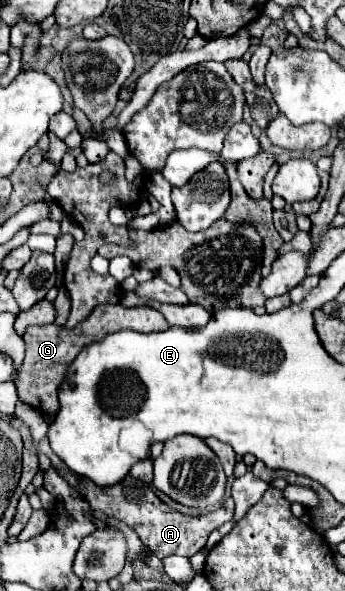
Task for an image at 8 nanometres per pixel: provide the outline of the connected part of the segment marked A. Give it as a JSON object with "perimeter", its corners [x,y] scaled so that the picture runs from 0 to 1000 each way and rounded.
{"perimeter":[[[362,807],[351,817],[339,817],[328,824],[281,824],[270,814],[241,810],[235,834],[252,841],[270,865],[293,865],[304,871],[339,875],[339,878],[362,882],[368,888],[380,888],[397,898],[397,905],[409,909],[414,922],[438,936],[449,936],[461,946],[490,942],[490,939],[536,939],[536,942],[565,939],[571,932],[583,932],[594,926],[612,898],[635,895],[646,885],[675,878],[675,865],[652,861],[652,858],[635,858],[635,861],[577,871],[577,875],[530,871],[530,868],[496,861],[490,854],[478,854],[438,831],[438,824],[426,824],[409,814],[391,814],[380,807]]]}

